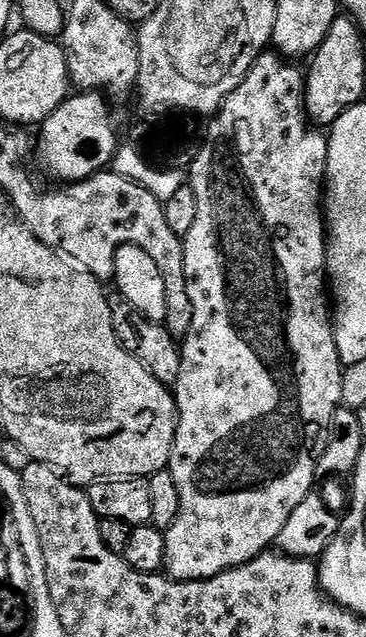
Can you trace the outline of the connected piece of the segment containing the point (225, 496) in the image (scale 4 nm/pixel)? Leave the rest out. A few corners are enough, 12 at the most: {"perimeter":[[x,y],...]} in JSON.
{"perimeter":[[259,55],[182,236],[166,574],[255,559],[341,405],[327,135]]}

